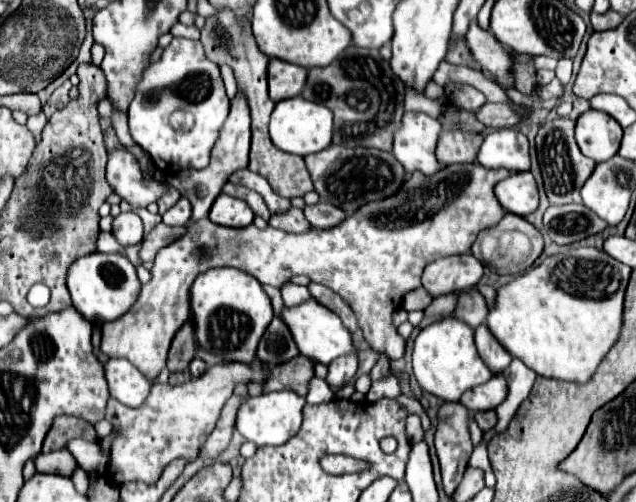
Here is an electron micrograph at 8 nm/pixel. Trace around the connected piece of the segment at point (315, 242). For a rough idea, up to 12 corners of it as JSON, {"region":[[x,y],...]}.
{"region":[[451,164],[335,228],[191,222],[101,350],[155,380],[189,288],[231,266],[335,290],[367,344],[429,262],[501,222],[511,170]]}

